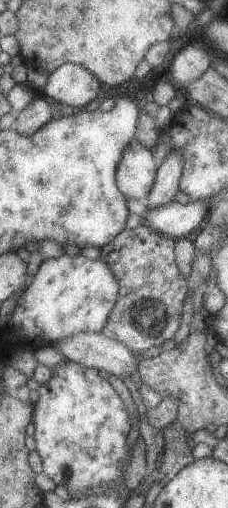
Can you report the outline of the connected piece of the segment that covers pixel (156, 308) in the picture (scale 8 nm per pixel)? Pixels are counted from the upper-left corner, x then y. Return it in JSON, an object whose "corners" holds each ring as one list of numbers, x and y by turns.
{"corners":[[141,222,135,228,123,228,100,249,99,260,111,270,119,286,119,295,101,333,121,342,138,356,173,339,181,323,183,298,188,293,186,279,175,265,174,242]]}

